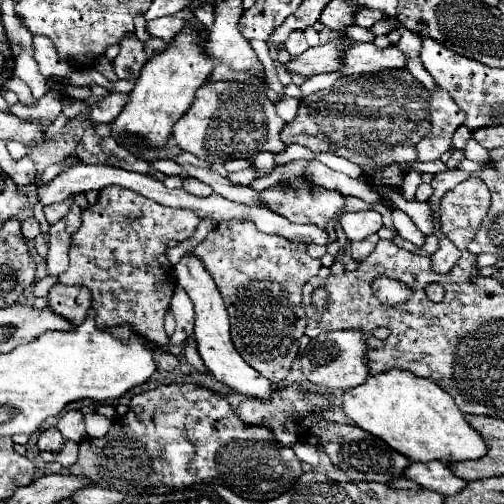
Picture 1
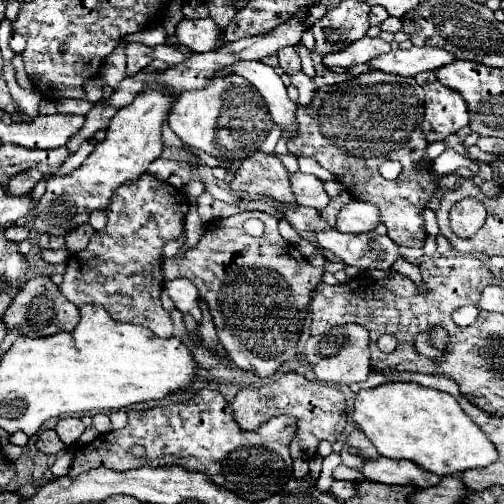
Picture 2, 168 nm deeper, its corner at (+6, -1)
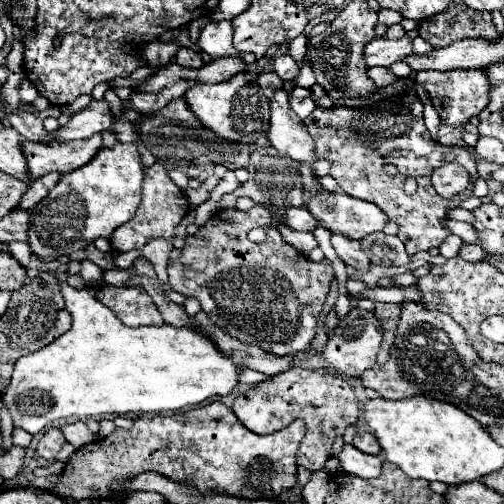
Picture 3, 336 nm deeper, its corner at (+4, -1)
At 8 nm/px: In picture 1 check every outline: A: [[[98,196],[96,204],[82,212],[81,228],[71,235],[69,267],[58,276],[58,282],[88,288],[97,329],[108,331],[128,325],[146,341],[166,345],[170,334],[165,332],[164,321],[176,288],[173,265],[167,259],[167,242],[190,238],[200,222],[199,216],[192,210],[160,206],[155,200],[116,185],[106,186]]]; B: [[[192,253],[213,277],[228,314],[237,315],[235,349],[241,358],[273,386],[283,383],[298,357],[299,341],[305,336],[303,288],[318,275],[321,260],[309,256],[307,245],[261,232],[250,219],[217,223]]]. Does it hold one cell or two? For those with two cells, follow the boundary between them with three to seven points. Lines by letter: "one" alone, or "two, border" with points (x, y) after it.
A: one
B: one

